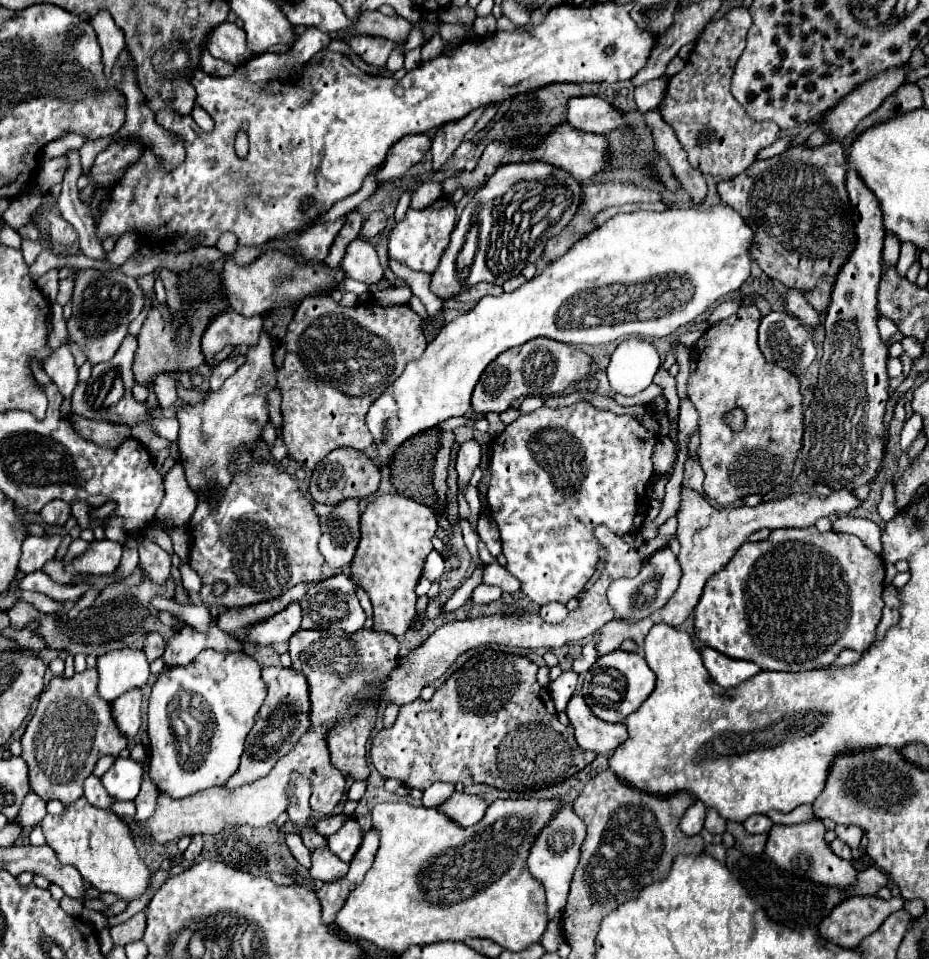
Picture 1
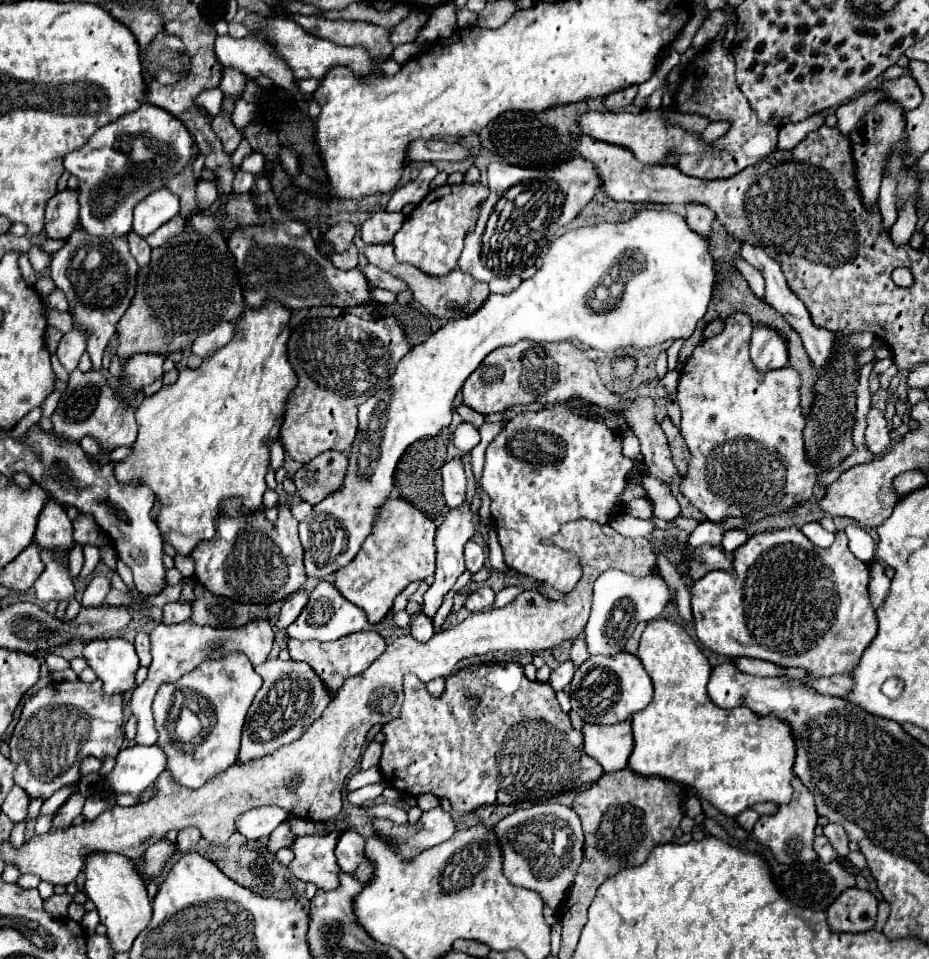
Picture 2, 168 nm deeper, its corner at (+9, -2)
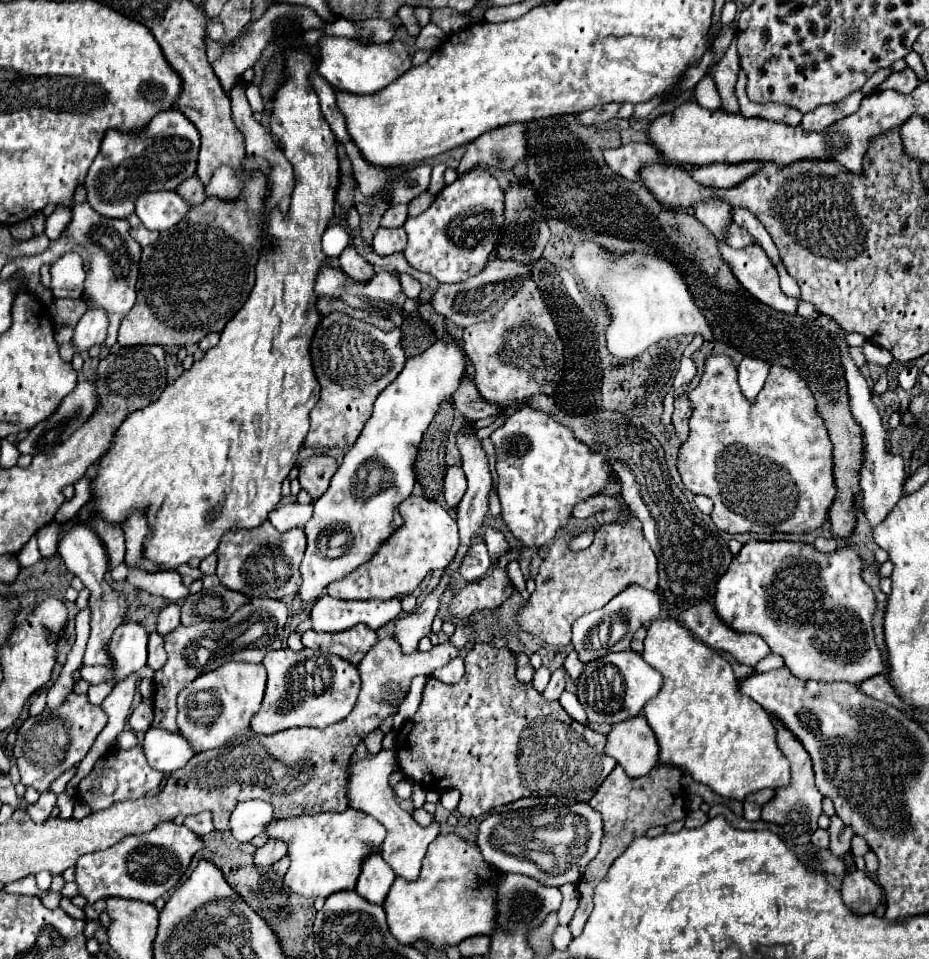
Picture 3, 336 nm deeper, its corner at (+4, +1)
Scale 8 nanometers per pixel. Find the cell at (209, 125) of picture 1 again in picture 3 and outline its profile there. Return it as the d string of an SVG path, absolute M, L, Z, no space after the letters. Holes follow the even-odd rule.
M147 191L135 199L135 215L151 231L165 231L165 229L173 227L175 223L179 223L183 219L183 215L189 211L189 207L191 205L187 205L175 191Z

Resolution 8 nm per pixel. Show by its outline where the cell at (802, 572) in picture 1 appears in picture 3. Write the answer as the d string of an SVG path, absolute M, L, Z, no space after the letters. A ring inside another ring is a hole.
M749 541L743 545L739 557L735 557L727 573L717 583L715 609L717 615L735 631L759 633L775 655L781 655L785 665L799 679L813 681L847 681L859 685L883 673L885 663L875 643L871 619L875 613L875 595L861 577L863 559L853 545L837 549L831 555L823 555L811 545L791 541Z

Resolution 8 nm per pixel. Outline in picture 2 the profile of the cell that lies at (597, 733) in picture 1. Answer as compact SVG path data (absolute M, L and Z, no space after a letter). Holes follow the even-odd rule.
M630 720L612 726L582 726L584 752L600 762L604 772L616 772L626 768L626 760L632 752L632 728Z

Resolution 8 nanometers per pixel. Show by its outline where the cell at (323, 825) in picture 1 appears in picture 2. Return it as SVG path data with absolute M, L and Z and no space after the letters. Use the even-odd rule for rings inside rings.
M388 802L368 806L368 808L366 808L366 814L368 814L370 820L382 818L382 820L390 820L390 822L394 822L394 824L406 824L406 820L408 820L408 818L406 818L406 810L402 810L402 808L394 806L394 804L388 804Z

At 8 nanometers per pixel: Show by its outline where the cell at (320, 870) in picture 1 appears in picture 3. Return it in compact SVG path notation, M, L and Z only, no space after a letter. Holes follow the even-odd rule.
M345 809L343 813L317 813L317 815L303 815L303 817L293 817L287 821L271 821L265 827L265 835L269 839L281 839L287 843L287 855L291 859L289 871L283 877L283 883L295 893L305 899L317 899L323 897L327 899L329 895L337 891L349 891L355 889L357 877L361 873L361 865L367 859L367 855L381 851L381 843L385 837L385 829L379 821L375 821L367 813L359 813L357 809Z

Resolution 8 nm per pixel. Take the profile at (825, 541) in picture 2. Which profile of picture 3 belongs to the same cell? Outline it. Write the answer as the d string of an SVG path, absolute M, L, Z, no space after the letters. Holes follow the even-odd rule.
M817 537L815 543L813 543L813 547L815 547L819 553L833 553L833 551L839 547L839 543L837 543L837 539L823 539L823 537Z

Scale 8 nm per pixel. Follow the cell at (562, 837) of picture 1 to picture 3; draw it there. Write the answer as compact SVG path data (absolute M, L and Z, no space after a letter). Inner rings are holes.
M587 803L537 805L485 817L477 831L477 847L483 859L503 873L523 873L561 887L581 879L583 869L599 851L601 837L601 815Z

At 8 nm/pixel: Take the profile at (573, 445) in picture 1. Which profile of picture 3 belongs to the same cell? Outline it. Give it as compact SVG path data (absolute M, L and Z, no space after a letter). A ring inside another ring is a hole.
M519 407L507 421L491 435L497 451L497 493L501 501L501 515L507 529L525 545L547 545L561 527L567 525L571 509L597 493L601 493L609 479L611 467L591 453L575 435L553 421L551 415L535 409Z

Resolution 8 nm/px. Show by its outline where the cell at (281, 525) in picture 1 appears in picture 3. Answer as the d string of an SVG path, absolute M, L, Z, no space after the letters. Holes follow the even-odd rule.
M269 521L251 529L227 533L215 551L219 557L217 577L227 589L235 589L247 597L273 597L283 599L287 595L297 595L301 585L299 565L305 553L305 533L303 529L291 529L279 533Z

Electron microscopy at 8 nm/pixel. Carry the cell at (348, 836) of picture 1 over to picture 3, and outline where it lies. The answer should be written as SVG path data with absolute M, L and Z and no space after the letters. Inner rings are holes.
M373 853L363 861L363 875L359 875L357 881L357 893L369 903L383 905L393 881L395 873L391 873L391 867L383 861L381 853Z

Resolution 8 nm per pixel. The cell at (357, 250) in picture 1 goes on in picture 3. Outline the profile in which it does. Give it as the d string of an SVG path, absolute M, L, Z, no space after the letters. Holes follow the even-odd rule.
M405 273L399 275L399 281L401 281L401 287L407 293L407 297L417 299L417 295L421 293L421 283L417 279L413 279L411 275L405 275Z

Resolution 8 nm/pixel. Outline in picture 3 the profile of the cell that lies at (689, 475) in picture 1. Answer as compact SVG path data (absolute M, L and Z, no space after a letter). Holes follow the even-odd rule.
M679 395L679 397L675 399L673 425L675 425L677 437L679 437L681 441L685 441L685 439L687 439L687 435L689 435L689 419L691 419L691 413L693 413L691 401L689 401L685 395Z

